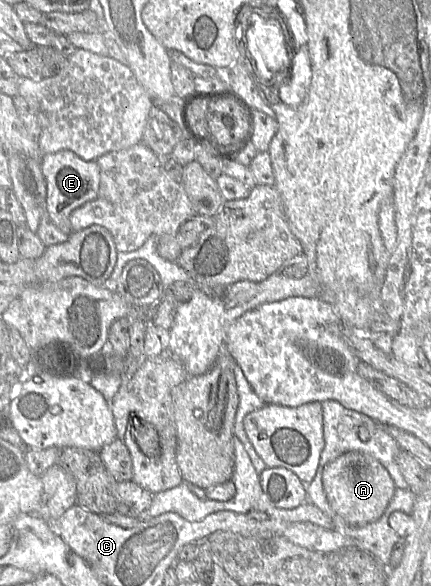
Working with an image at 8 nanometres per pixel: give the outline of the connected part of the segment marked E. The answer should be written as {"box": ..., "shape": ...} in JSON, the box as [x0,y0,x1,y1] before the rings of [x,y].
{"box":[41,150,100,233],"shape":[[[69,150],[42,154],[41,170],[46,180],[46,211],[52,223],[63,233],[73,233],[69,216],[71,212],[98,197],[100,170],[96,161],[85,161]]]}

